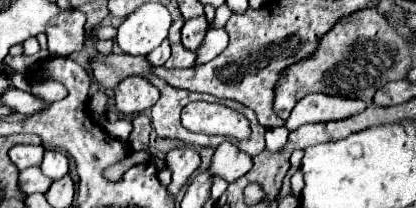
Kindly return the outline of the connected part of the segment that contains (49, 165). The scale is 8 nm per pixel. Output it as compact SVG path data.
M47 150L45 156L43 156L43 162L41 162L41 172L51 178L51 180L59 180L63 178L67 172L69 172L69 160L63 152L59 150Z

